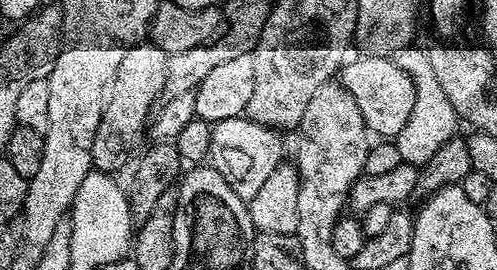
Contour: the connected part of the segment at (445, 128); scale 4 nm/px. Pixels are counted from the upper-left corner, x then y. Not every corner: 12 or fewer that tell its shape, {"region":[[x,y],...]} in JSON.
{"region":[[410,44],[393,64],[414,80],[414,106],[395,141],[423,167],[459,119],[428,53]]}

